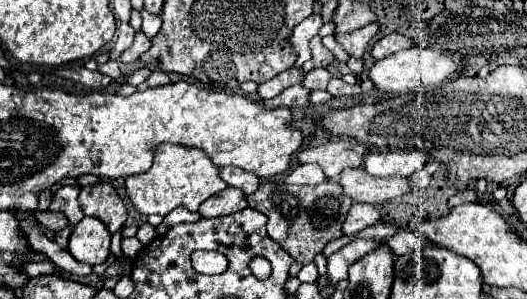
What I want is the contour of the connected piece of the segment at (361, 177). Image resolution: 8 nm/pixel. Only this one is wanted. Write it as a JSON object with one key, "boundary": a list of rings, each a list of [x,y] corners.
{"boundary":[[[344,168],[340,174],[340,186],[344,188],[344,194],[354,202],[368,204],[382,204],[410,192],[408,178],[374,178],[368,176],[364,168]]]}

